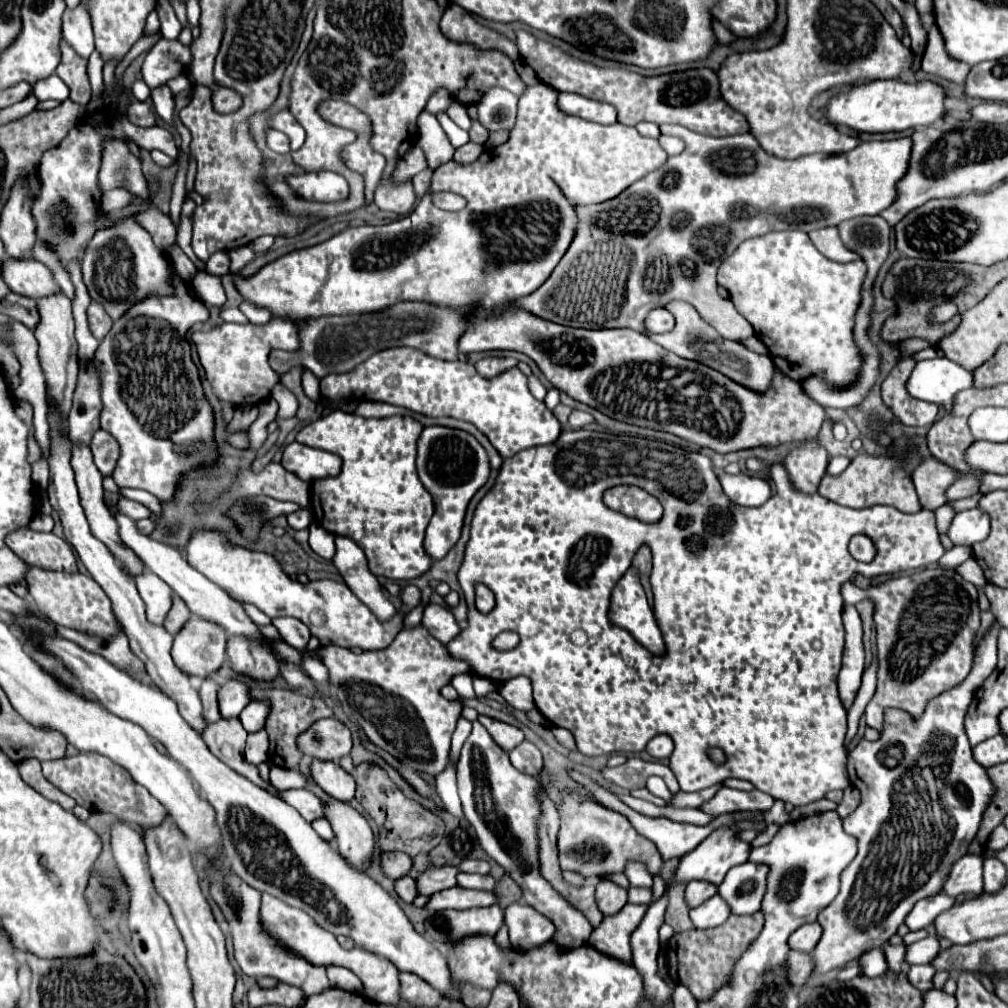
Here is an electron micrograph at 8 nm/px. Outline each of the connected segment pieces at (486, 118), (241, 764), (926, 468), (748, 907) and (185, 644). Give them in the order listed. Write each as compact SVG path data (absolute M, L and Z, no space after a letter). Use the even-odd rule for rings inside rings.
M502 88L488 90L478 102L478 116L488 130L512 130L518 112L518 98Z
M222 718L214 724L208 724L206 732L202 732L202 738L204 738L206 746L210 746L210 752L216 758L222 758L222 762L226 762L238 774L244 774L254 784L258 784L258 786L266 788L268 792L276 794L274 786L268 786L268 784L262 782L262 778L258 776L258 768L250 766L244 760L246 736L248 736L248 732L244 730L240 720L236 720L236 718L232 718L232 720Z
M922 458L922 462L912 472L912 482L916 486L922 508L938 508L946 504L944 490L960 478L958 470L940 462L938 458Z
M744 862L726 874L724 882L718 886L718 894L730 906L732 914L748 916L760 910L760 902L766 890L766 872L768 870L764 864Z
M190 618L174 636L174 664L188 676L210 678L224 664L226 634L220 626L202 618Z

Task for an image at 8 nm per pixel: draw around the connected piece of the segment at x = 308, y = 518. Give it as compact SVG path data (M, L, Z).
M310 507L300 508L294 512L294 514L288 516L288 524L290 524L290 528L294 528L294 530L304 530L304 528L308 528L308 526L312 524L312 520L314 520L314 518L312 518Z

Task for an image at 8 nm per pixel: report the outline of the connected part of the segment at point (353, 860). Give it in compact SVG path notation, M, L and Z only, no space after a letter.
M302 760L298 770L306 778L306 788L310 788L310 792L318 794L318 798L326 802L326 818L334 830L338 852L354 868L366 870L372 850L374 850L374 834L366 818L356 808L352 808L348 802L330 798L330 794L314 786L314 778L310 778L310 760Z

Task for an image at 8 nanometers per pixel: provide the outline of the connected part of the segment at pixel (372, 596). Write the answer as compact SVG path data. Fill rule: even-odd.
M336 536L336 556L332 562L342 574L346 586L374 612L376 618L394 616L394 606L382 594L376 576L368 570L364 552L356 546L354 540L346 536Z

